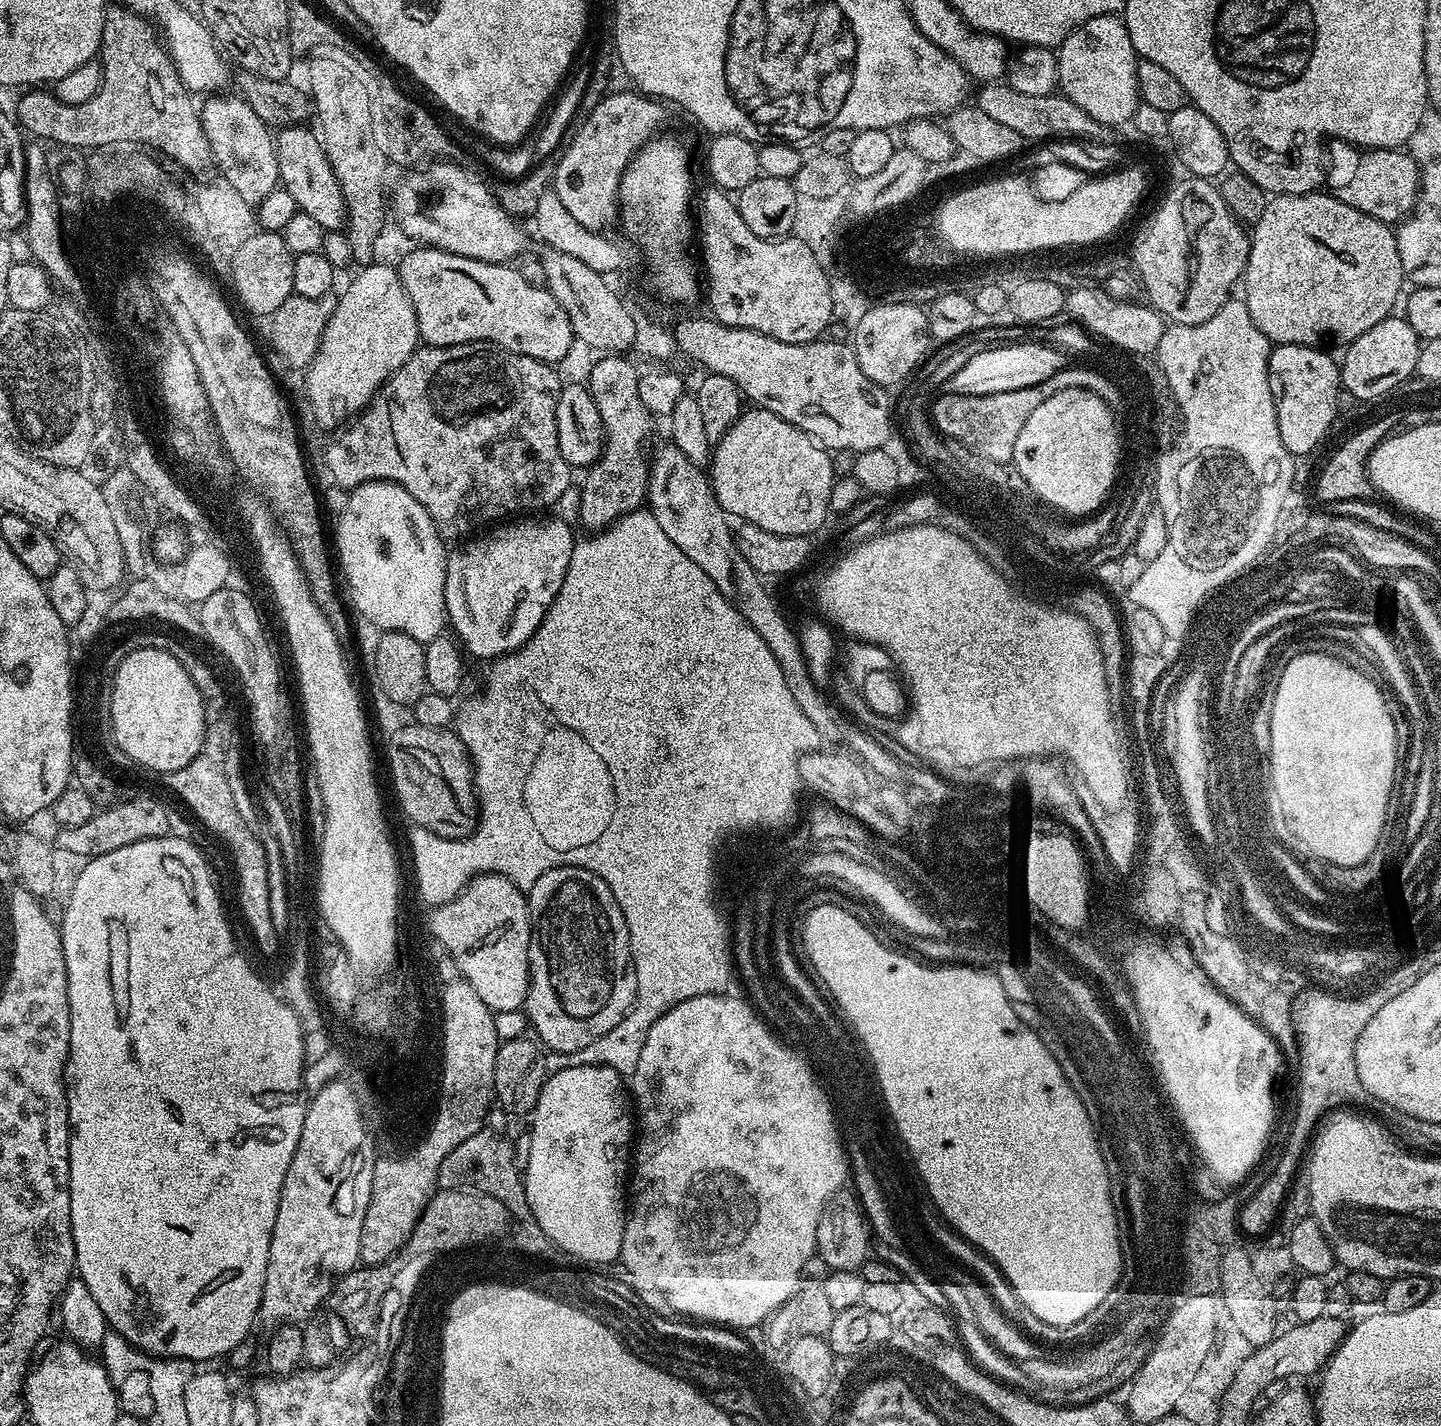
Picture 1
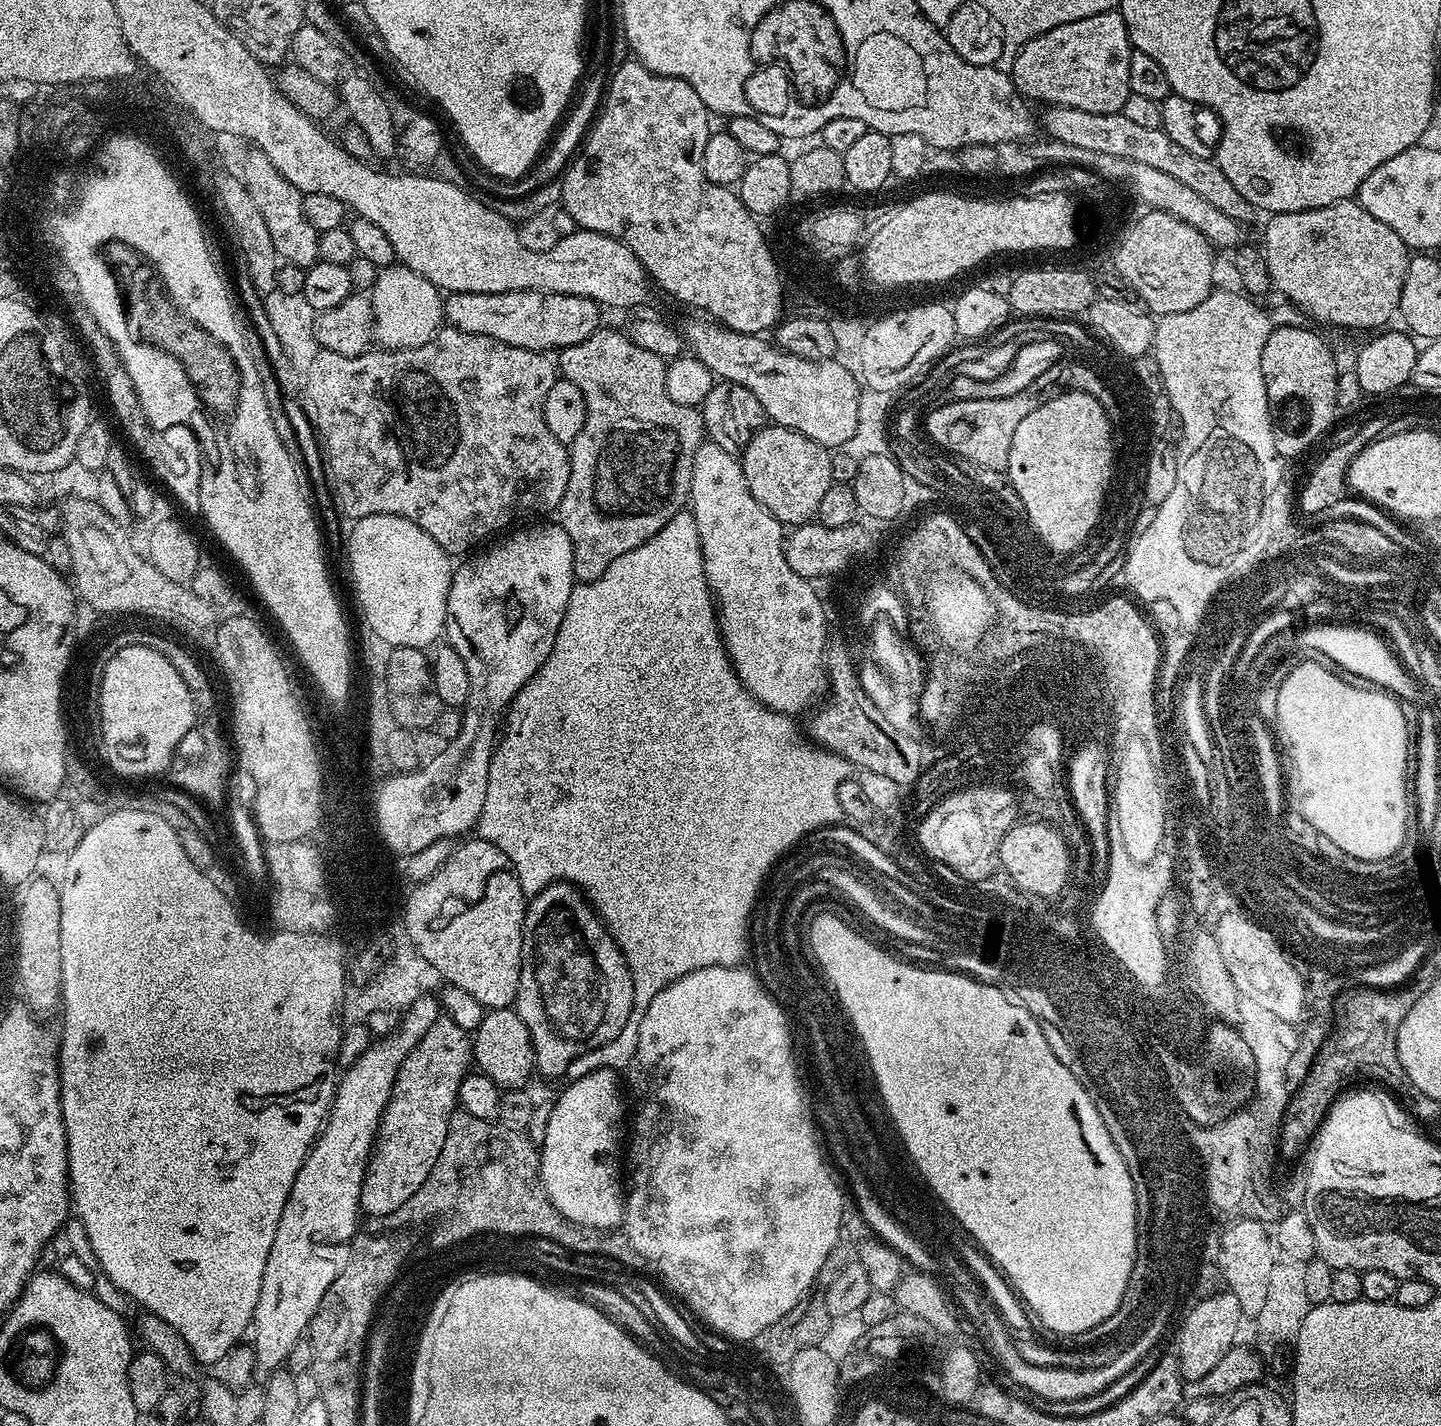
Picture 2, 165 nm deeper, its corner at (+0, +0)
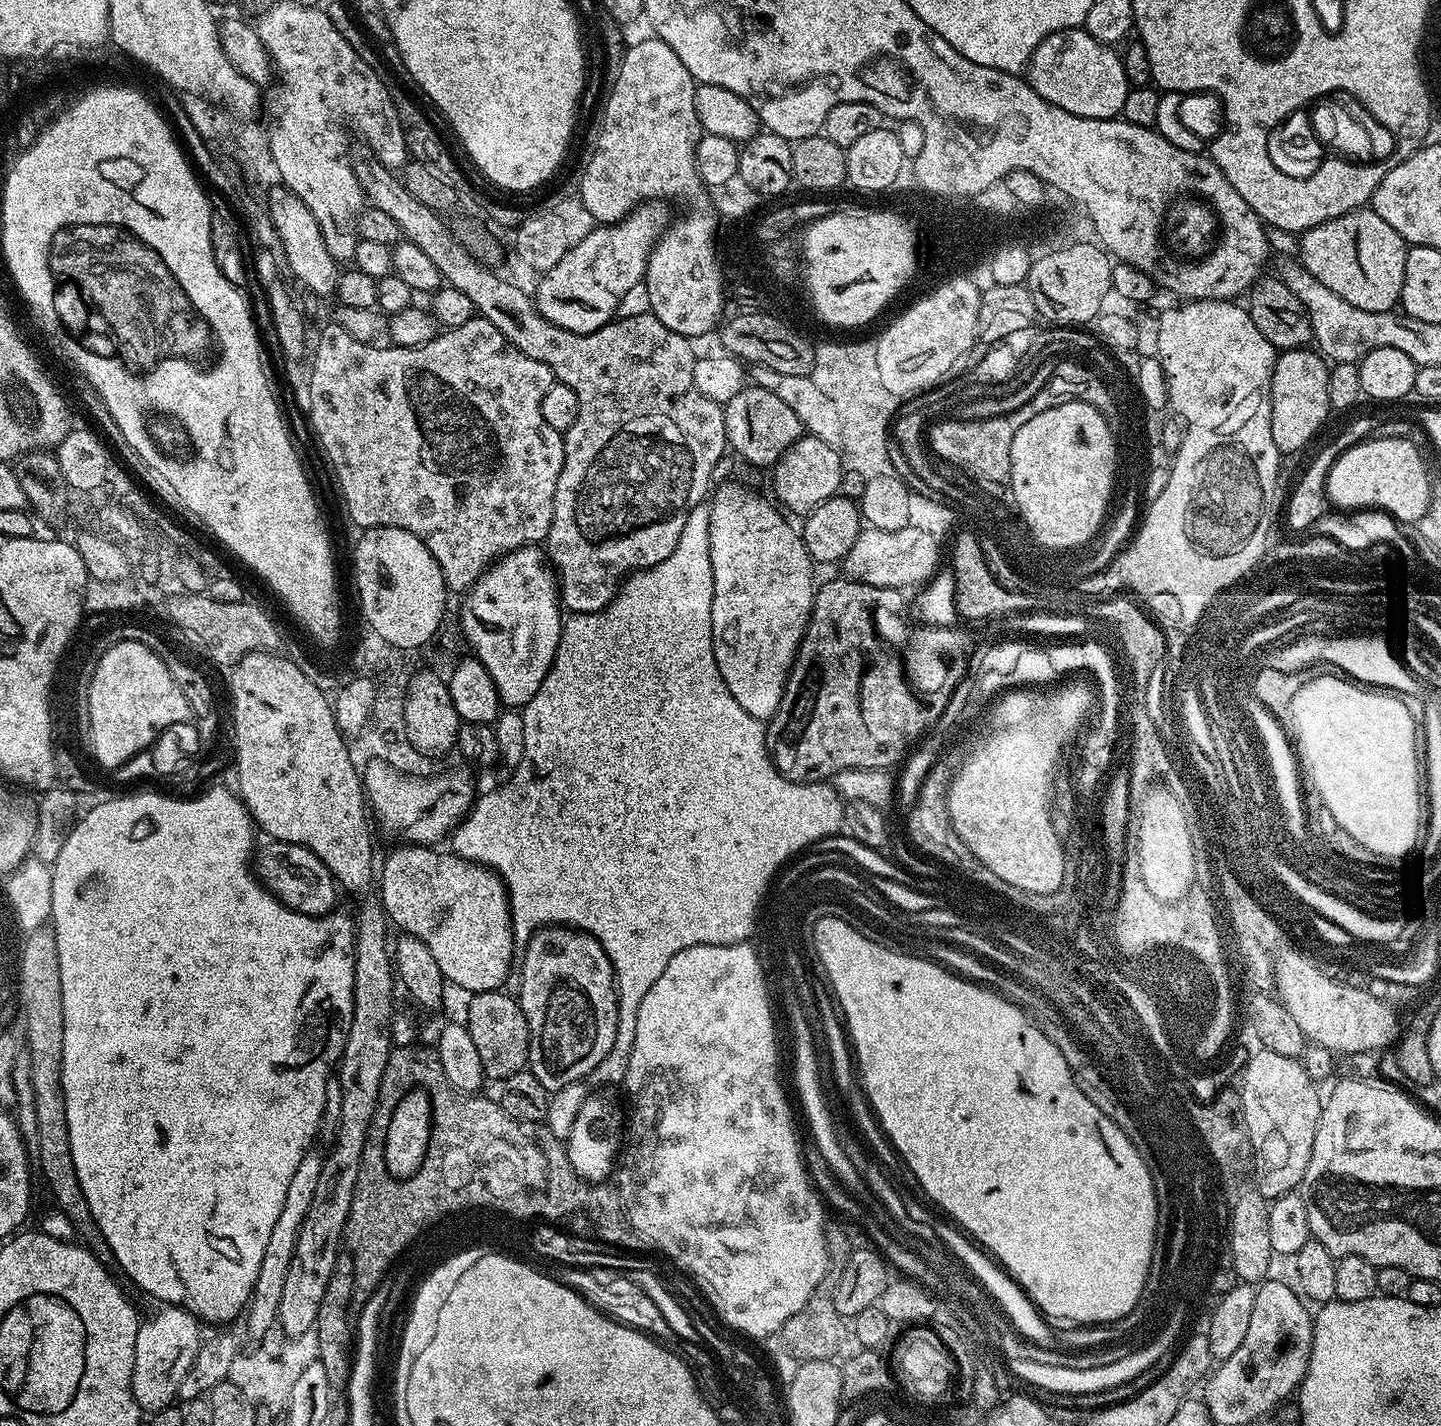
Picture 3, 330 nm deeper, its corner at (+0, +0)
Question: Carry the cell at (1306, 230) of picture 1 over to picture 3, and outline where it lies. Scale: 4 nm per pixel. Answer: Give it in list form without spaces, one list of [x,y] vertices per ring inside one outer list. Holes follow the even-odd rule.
[[[1371,207],[1347,212],[1330,222],[1322,222],[1299,237],[1300,263],[1322,282],[1334,290],[1338,298],[1346,298],[1358,310],[1393,311],[1400,303],[1402,274],[1406,274],[1406,254],[1409,245],[1394,230],[1382,222]]]

